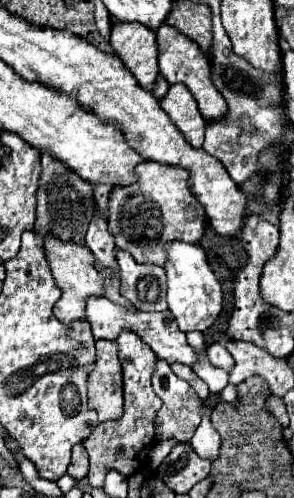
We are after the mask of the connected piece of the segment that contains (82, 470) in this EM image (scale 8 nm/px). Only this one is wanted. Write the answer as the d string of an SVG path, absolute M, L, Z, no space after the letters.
M79 443L73 447L73 455L71 455L71 465L69 465L69 475L73 479L85 479L89 471L89 459L85 453L85 447Z

